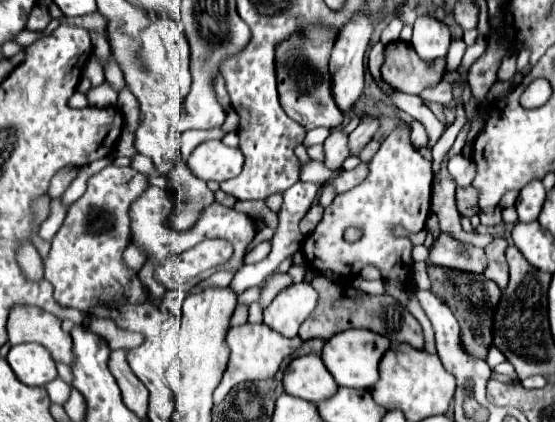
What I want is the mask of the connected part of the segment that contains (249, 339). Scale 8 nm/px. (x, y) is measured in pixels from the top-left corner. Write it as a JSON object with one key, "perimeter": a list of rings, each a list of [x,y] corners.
{"perimeter":[[[264,323],[260,325],[242,325],[242,327],[232,327],[226,335],[226,345],[230,349],[230,361],[228,361],[228,369],[224,371],[224,377],[220,381],[220,385],[214,391],[214,403],[220,403],[228,391],[242,383],[242,381],[260,381],[260,379],[270,379],[276,375],[276,371],[280,369],[280,363],[292,355],[298,347],[300,347],[302,339],[294,337],[282,337],[280,333],[268,329]]]}

